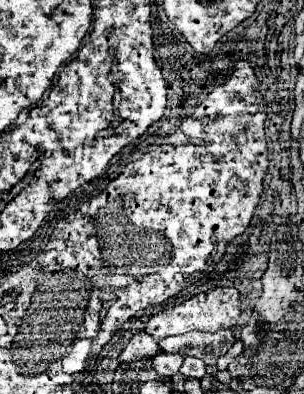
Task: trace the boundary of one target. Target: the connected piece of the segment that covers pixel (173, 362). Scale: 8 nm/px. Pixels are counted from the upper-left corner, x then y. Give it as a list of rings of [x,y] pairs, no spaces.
[[[161,352],[161,354],[157,354],[153,358],[153,370],[159,376],[165,376],[165,378],[175,376],[179,372],[181,364],[183,364],[183,356],[181,354],[165,354],[165,352]]]

